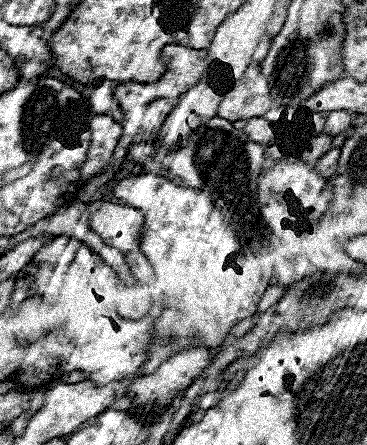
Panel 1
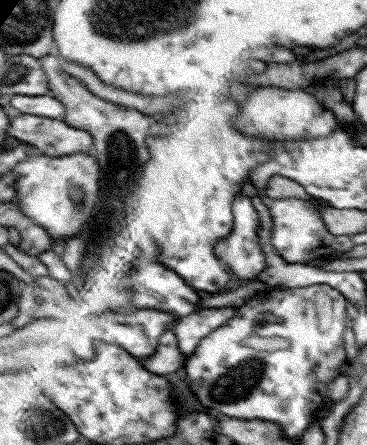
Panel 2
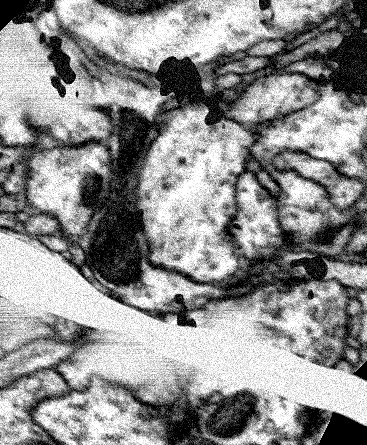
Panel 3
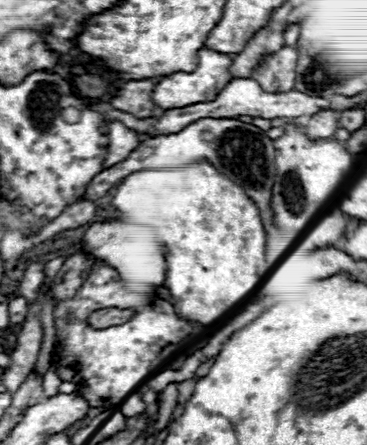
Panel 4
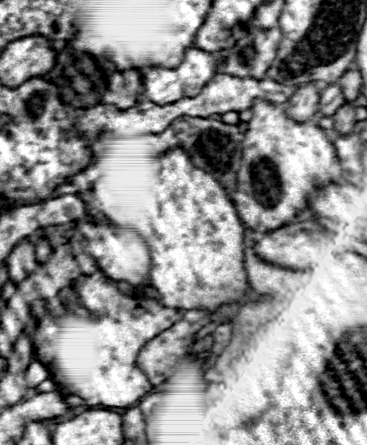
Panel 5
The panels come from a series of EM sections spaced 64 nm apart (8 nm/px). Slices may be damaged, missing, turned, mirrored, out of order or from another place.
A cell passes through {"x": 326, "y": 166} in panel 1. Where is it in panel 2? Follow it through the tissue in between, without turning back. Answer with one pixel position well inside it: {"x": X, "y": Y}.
{"x": 4, "y": 190}

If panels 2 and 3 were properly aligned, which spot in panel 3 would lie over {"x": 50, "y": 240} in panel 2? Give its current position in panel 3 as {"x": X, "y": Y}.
{"x": 64, "y": 219}

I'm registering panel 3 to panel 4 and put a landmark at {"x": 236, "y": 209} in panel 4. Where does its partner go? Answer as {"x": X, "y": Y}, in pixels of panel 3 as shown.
{"x": 150, "y": 212}

